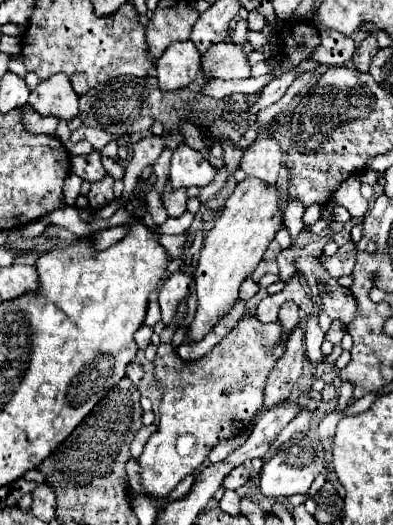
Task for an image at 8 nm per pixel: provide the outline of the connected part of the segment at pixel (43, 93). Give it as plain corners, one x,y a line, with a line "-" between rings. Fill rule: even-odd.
56,74
42,80
30,94
32,108
42,116
58,116
70,120
78,116
78,96
68,84
68,76

